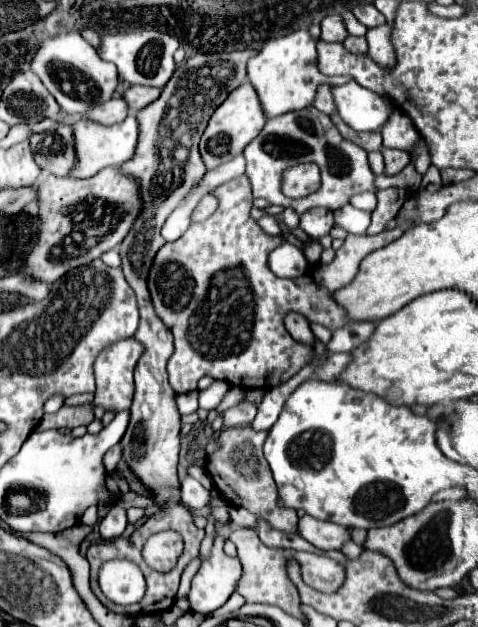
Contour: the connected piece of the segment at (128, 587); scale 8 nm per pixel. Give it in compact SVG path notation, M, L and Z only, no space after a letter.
M105 562L99 572L99 584L115 604L133 604L143 598L145 578L133 562Z

